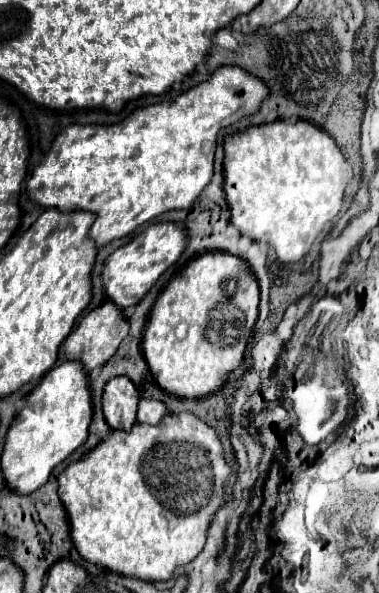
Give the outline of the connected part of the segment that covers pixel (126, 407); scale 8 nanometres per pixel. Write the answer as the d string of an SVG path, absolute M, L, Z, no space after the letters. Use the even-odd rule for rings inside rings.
M116 376L104 390L104 416L114 430L130 430L136 424L140 394L126 376Z

